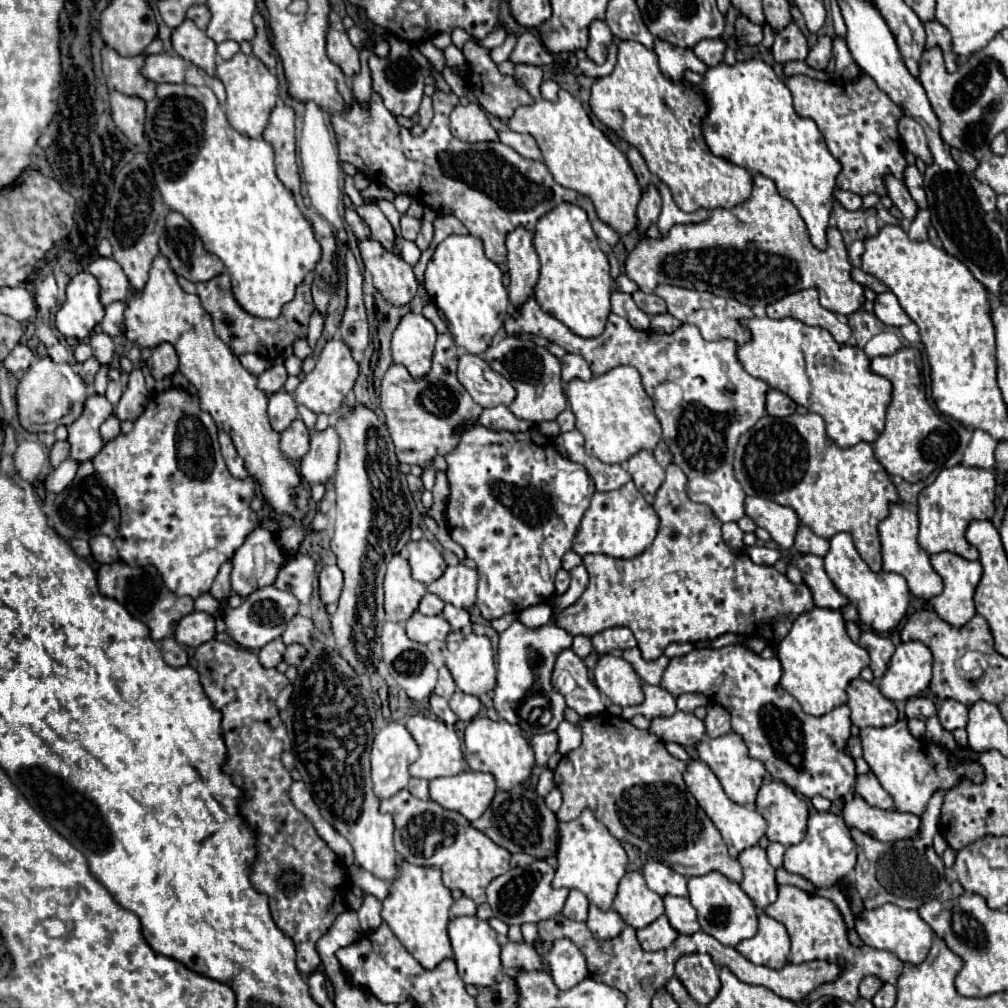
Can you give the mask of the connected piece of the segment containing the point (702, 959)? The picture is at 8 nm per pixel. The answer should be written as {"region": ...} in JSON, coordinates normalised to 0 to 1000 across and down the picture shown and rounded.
{"region":[[[678,946],[670,954],[670,968],[688,992],[701,998],[713,984],[713,960],[703,946]]]}

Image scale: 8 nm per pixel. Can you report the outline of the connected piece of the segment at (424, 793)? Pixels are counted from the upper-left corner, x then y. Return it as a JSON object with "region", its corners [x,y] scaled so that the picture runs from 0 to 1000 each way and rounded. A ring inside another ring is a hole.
{"region":[[[408,772],[406,774],[406,780],[404,780],[404,784],[410,788],[410,790],[414,790],[414,792],[418,792],[418,794],[424,794],[426,792],[426,784],[424,784],[424,774],[418,774],[418,772]]]}

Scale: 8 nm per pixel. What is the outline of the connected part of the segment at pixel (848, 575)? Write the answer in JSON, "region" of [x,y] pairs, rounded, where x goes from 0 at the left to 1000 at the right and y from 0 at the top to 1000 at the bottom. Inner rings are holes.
{"region":[[[840,528],[828,530],[822,538],[824,544],[816,554],[818,567],[824,573],[824,577],[830,581],[830,585],[838,589],[844,595],[844,599],[850,603],[854,617],[870,627],[882,627],[884,623],[888,623],[902,603],[904,589],[900,583],[900,575],[894,569],[886,569],[886,567],[872,567],[872,569],[864,567],[864,563],[856,558]]]}

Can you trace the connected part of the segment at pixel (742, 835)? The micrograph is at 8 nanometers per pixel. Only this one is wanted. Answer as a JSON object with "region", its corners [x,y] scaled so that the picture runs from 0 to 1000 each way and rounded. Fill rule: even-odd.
{"region":[[[686,754],[682,758],[680,764],[680,778],[684,782],[684,786],[689,790],[689,794],[693,796],[693,800],[699,804],[699,808],[705,812],[705,815],[711,819],[711,823],[715,825],[719,837],[723,839],[723,847],[727,851],[731,851],[731,847],[739,841],[745,841],[753,835],[753,831],[759,827],[761,817],[757,813],[757,810],[743,800],[733,800],[727,794],[721,792],[721,788],[715,782],[715,776],[711,774],[711,770],[705,766],[705,762],[701,758],[697,758],[695,754]]]}

